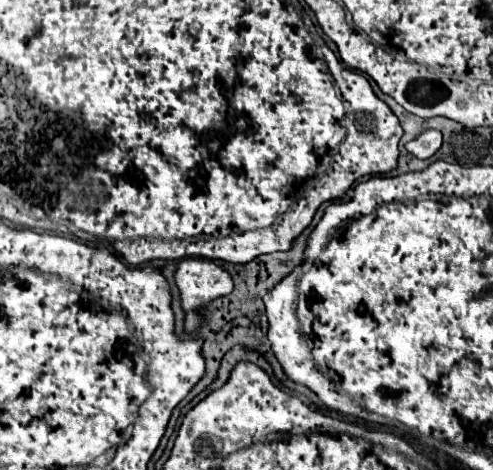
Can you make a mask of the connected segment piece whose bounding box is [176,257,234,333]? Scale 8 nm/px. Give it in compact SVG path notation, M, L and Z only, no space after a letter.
M182 259L176 269L176 285L182 295L182 309L186 311L186 331L194 331L202 323L198 307L228 295L234 287L226 269L208 259Z

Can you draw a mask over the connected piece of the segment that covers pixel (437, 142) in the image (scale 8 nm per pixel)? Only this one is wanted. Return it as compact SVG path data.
M428 129L428 131L424 131L420 137L412 139L410 143L406 143L406 149L408 149L414 157L418 157L418 159L428 159L428 157L432 157L432 155L440 149L440 145L442 145L442 135L440 135L440 131Z

